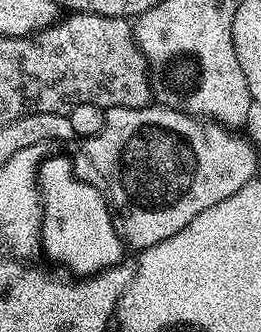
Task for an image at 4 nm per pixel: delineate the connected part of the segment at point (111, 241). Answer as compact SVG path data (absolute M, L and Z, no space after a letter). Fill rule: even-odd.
M44 156L39 165L39 192L43 203L43 255L48 262L64 265L69 272L75 273L71 275L90 275L124 260L125 246L115 234L107 200L89 183L75 176L70 156Z

